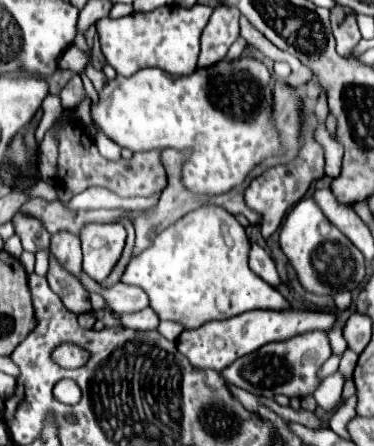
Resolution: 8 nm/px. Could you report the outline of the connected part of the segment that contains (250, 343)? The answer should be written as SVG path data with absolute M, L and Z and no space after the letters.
M251 310L245 314L237 314L229 320L213 320L203 324L195 330L183 330L177 338L179 352L195 366L195 368L213 368L221 372L237 358L251 354L253 350L269 344L293 338L303 332L311 330L329 330L335 322L335 316L329 312L309 312L309 310L283 310L283 312L271 312L271 310Z

